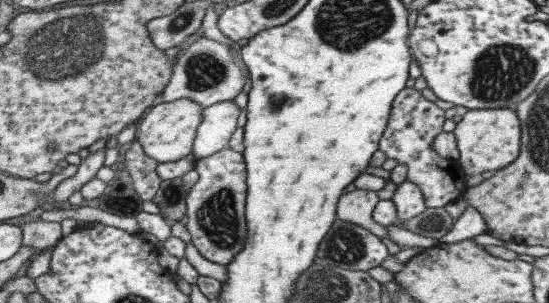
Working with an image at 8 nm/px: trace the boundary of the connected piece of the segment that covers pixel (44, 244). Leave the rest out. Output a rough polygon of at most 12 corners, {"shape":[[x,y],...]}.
{"shape":[[38,218],[21,227],[21,245],[35,252],[56,245],[58,222]]}

